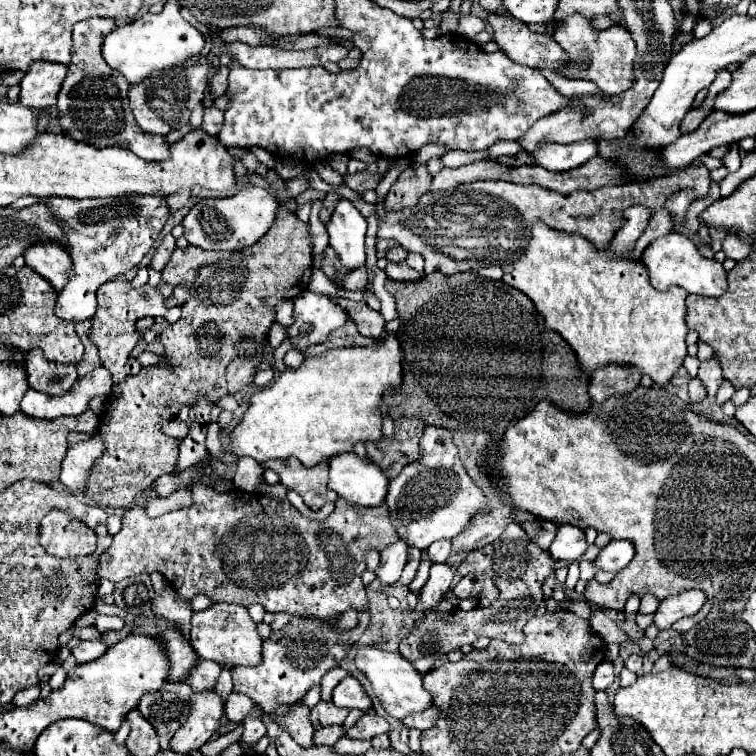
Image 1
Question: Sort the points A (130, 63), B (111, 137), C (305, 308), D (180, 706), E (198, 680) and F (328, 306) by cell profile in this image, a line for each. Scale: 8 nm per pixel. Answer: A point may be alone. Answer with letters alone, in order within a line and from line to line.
A
B
C F
D
E

